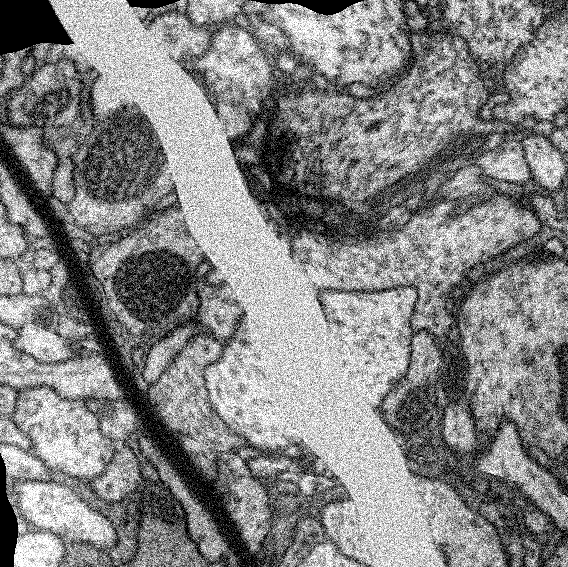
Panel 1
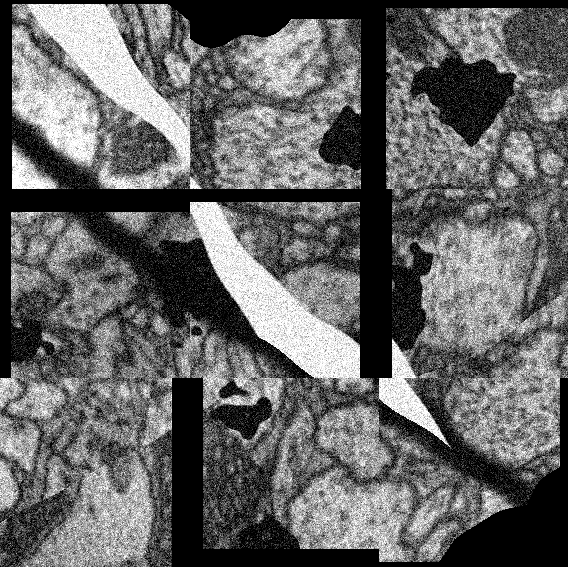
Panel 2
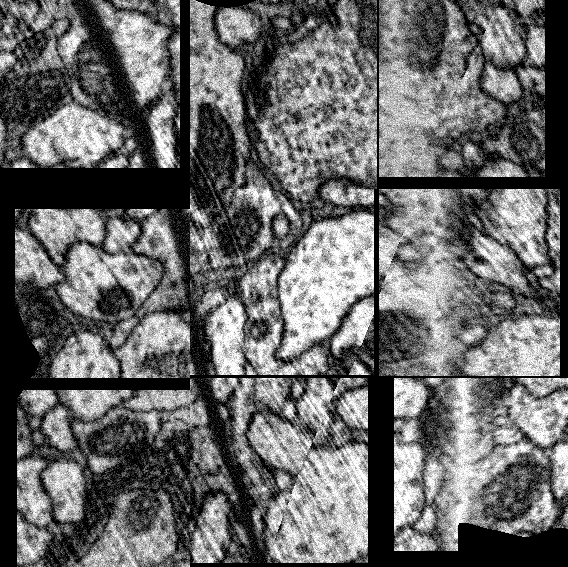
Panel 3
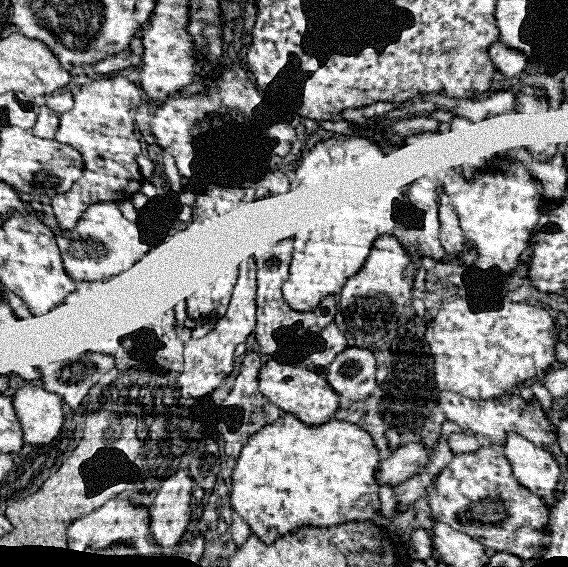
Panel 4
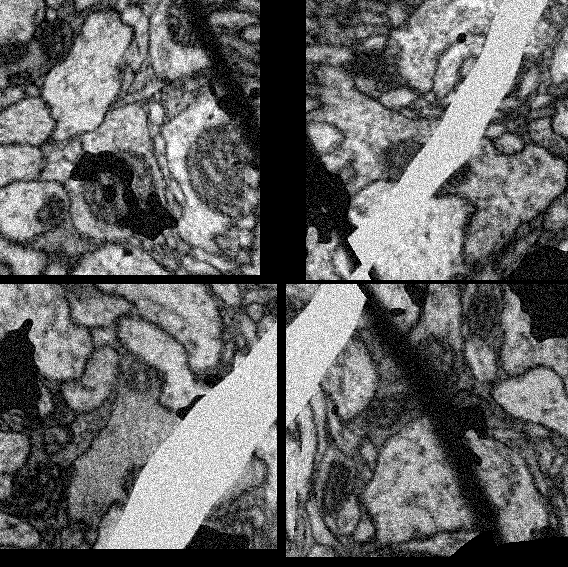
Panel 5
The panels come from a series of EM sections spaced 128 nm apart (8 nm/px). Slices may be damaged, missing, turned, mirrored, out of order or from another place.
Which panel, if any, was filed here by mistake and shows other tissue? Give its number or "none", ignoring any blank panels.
none

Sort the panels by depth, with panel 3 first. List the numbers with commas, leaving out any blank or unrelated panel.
3, 4, 2, 1, 5

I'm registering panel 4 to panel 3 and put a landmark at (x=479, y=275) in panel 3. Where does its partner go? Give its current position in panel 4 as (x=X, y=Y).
(x=451, y=266)

